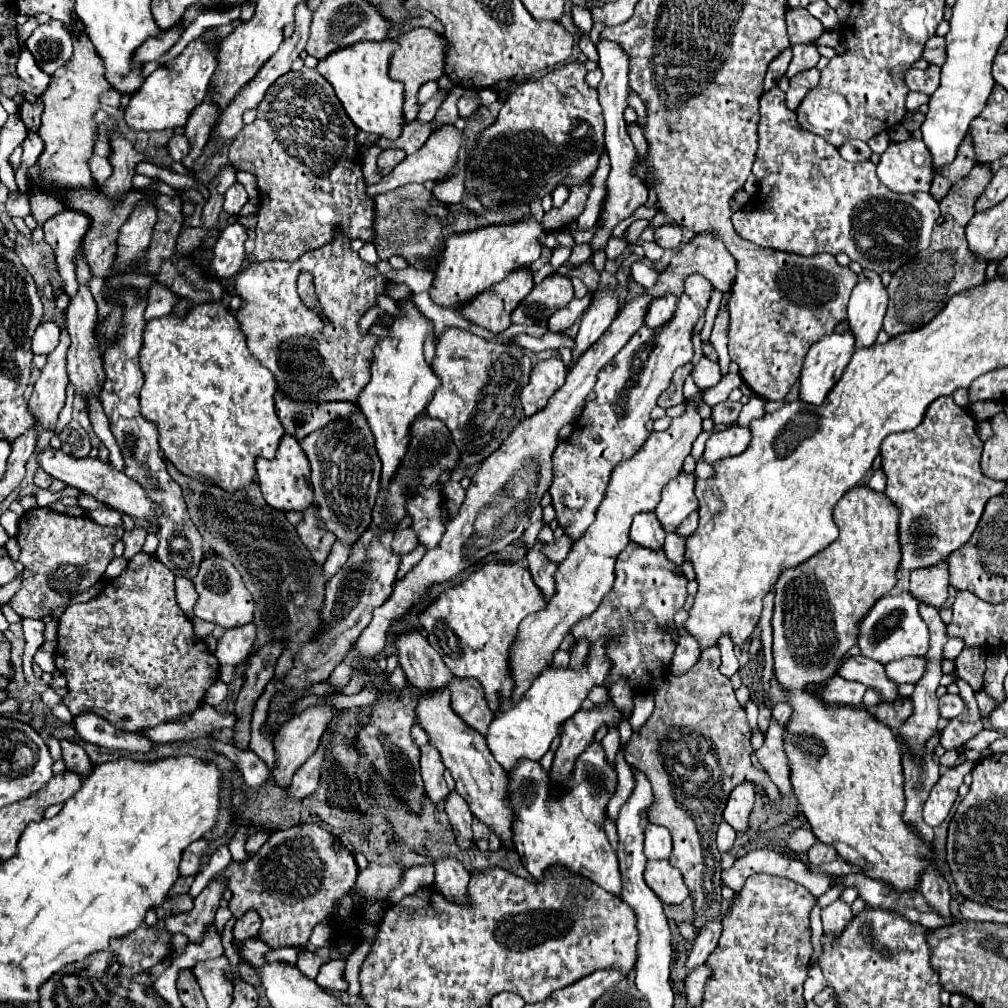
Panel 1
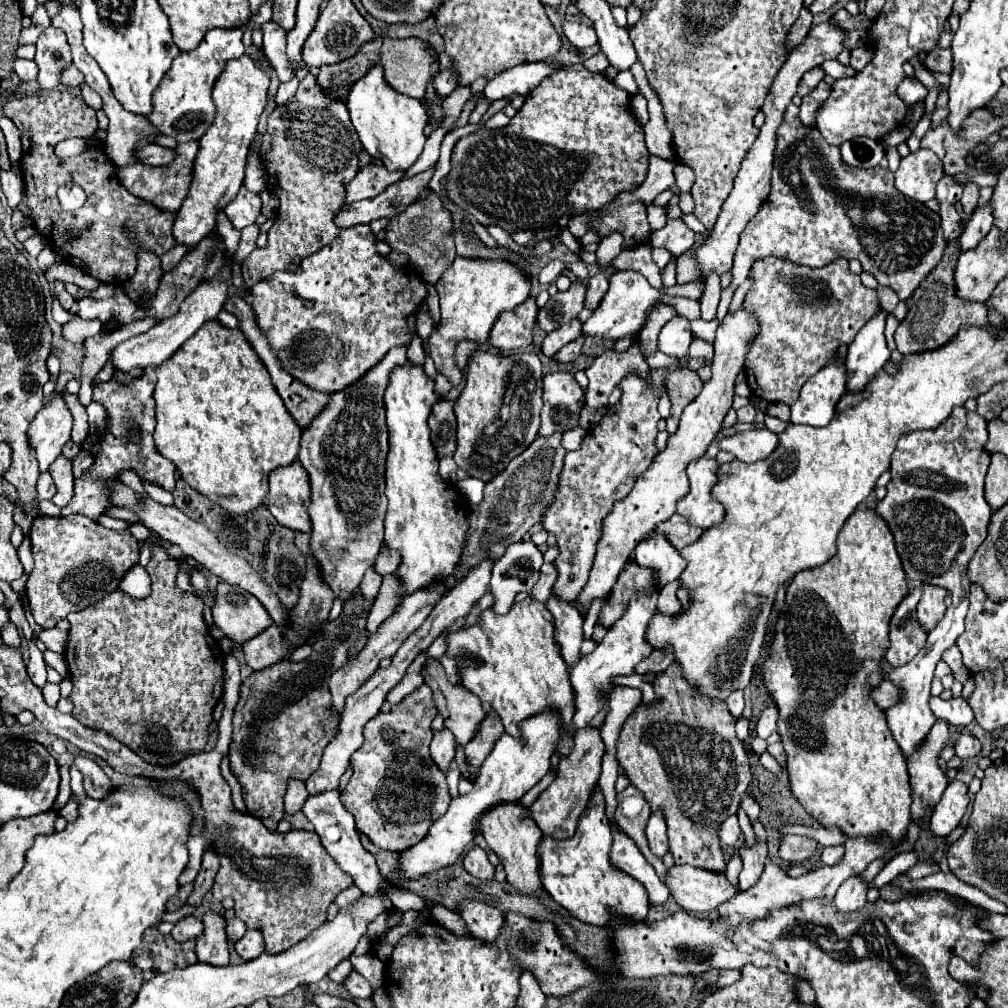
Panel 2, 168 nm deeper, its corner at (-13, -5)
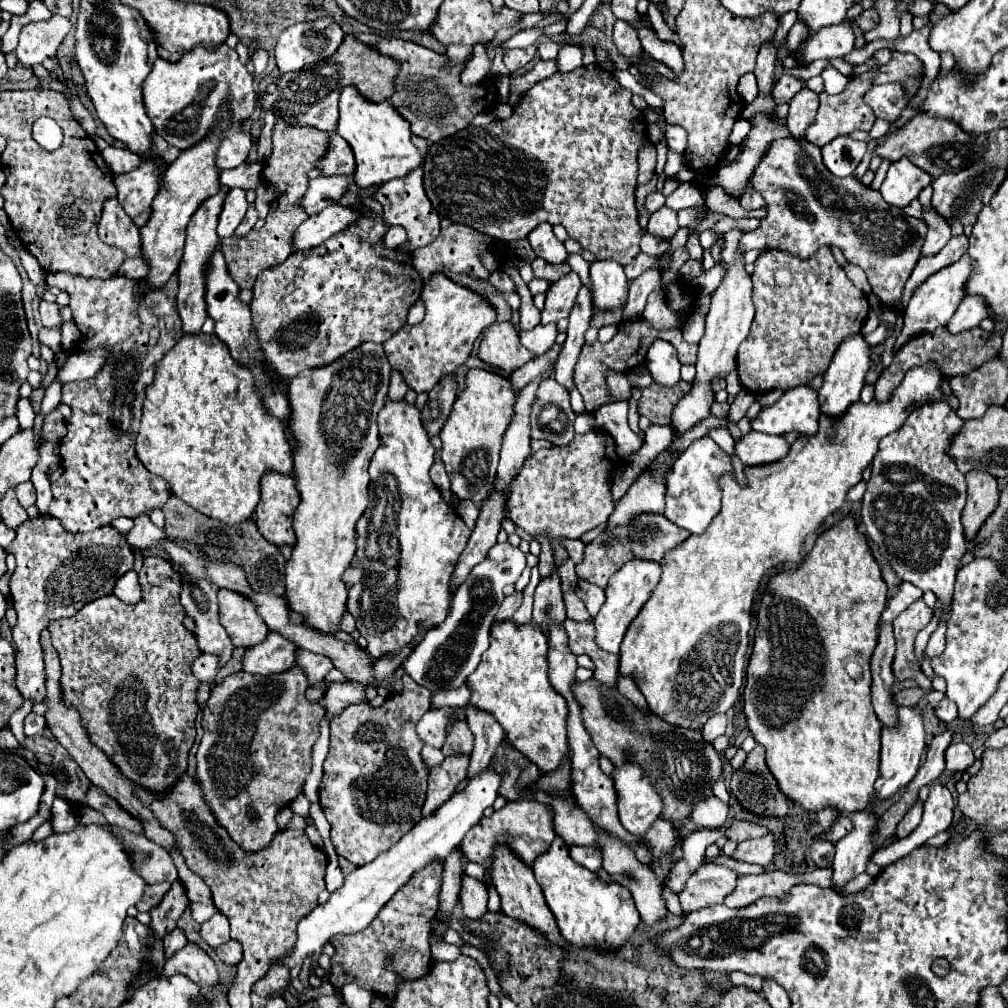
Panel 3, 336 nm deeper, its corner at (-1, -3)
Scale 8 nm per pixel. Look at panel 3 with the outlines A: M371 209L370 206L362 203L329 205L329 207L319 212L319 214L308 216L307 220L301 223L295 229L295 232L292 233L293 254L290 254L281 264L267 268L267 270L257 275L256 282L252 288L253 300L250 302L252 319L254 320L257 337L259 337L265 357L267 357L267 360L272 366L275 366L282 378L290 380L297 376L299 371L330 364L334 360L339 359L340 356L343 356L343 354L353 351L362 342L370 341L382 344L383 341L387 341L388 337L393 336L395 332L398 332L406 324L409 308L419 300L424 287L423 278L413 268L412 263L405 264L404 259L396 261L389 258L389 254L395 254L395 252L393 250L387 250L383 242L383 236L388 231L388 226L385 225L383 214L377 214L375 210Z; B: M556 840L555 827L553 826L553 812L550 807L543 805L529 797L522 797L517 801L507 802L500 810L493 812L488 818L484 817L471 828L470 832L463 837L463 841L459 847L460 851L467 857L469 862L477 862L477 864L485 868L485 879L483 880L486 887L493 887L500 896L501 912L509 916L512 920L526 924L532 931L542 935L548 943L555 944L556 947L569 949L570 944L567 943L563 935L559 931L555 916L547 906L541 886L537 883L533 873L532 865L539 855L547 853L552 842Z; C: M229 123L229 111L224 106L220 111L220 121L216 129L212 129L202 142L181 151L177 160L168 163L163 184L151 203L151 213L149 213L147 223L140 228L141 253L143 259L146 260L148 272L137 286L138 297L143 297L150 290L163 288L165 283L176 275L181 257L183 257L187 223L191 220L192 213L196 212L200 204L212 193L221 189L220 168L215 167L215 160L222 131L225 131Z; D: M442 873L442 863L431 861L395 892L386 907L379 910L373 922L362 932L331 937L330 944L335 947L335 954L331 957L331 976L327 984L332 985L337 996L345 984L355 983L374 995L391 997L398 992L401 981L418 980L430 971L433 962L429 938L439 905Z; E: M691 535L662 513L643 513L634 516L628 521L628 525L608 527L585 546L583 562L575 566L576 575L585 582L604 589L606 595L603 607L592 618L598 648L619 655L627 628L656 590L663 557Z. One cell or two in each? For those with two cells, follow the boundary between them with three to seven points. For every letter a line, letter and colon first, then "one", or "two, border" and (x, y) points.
A: two, border (351, 207), (359, 214), (341, 231), (334, 233), (319, 245), (293, 251)
B: two, border (531, 867), (506, 845), (501, 844), (492, 857), (489, 873), (492, 884)
C: one
D: one
E: two, border (659, 563), (648, 559), (630, 559), (607, 580), (604, 589)

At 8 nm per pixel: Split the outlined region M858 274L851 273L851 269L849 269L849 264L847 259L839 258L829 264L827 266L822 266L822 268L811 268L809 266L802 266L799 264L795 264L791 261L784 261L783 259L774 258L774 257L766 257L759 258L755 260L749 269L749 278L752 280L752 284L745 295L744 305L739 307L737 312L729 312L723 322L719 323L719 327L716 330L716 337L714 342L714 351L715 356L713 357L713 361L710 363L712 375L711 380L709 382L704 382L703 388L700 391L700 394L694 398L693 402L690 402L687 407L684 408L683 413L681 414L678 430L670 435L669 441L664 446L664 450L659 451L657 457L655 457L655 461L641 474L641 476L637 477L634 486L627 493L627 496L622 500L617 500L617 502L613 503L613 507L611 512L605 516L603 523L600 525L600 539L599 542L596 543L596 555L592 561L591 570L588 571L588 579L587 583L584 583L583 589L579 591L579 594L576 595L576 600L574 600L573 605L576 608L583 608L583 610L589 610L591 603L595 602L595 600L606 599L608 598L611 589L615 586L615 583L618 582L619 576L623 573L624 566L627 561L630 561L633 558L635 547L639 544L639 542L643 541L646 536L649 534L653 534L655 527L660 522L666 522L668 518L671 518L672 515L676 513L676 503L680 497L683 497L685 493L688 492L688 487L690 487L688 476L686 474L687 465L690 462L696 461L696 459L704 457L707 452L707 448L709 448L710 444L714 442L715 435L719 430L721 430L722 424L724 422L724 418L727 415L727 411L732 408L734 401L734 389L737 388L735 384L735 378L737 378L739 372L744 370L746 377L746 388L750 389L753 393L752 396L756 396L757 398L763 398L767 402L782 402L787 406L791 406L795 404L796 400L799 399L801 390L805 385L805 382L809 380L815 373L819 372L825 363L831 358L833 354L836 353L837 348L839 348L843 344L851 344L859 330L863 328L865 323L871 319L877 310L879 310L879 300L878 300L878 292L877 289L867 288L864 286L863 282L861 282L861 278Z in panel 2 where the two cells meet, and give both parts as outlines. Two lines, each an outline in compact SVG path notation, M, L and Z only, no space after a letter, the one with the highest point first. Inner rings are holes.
M766 257L759 258L755 260L749 269L749 278L752 280L752 284L745 295L744 300L744 308L748 310L748 313L752 313L755 315L756 322L758 323L759 331L750 342L747 344L747 354L744 360L744 372L746 377L746 388L750 389L753 393L752 396L756 396L757 398L763 398L767 402L782 402L787 406L791 406L795 404L796 400L799 399L801 390L805 385L805 382L809 380L815 373L819 372L825 363L831 358L833 354L836 353L837 348L839 348L843 344L851 344L859 330L863 328L865 323L871 319L877 310L879 310L879 300L878 300L878 292L877 289L867 288L864 286L863 282L861 282L861 278L858 274L851 273L851 269L849 269L849 264L847 259L839 258L829 264L827 266L822 266L822 268L811 268L809 266L802 266L799 264L795 264L791 261L784 261L783 259L774 258L774 257Z
M744 305L737 312L729 312L723 322L719 323L714 342L715 356L710 363L712 375L709 382L704 382L700 394L684 408L678 430L670 435L664 450L659 451L655 461L637 477L634 486L622 500L613 503L611 512L605 516L600 525L600 539L596 543L596 555L588 571L587 583L576 595L573 605L589 610L595 600L608 598L611 589L618 582L627 561L633 558L635 547L646 536L653 534L660 522L666 522L676 513L676 503L688 492L690 487L686 474L687 465L704 457L715 435L721 430L727 411L732 408L735 378L744 370L747 344L759 331L755 315L748 313Z

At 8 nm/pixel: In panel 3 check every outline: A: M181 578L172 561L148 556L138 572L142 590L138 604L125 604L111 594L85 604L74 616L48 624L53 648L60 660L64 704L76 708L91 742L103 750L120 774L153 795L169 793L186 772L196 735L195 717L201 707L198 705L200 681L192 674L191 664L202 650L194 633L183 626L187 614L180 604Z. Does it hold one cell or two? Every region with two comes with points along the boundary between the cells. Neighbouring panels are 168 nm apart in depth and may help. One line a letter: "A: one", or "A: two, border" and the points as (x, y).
A: one

